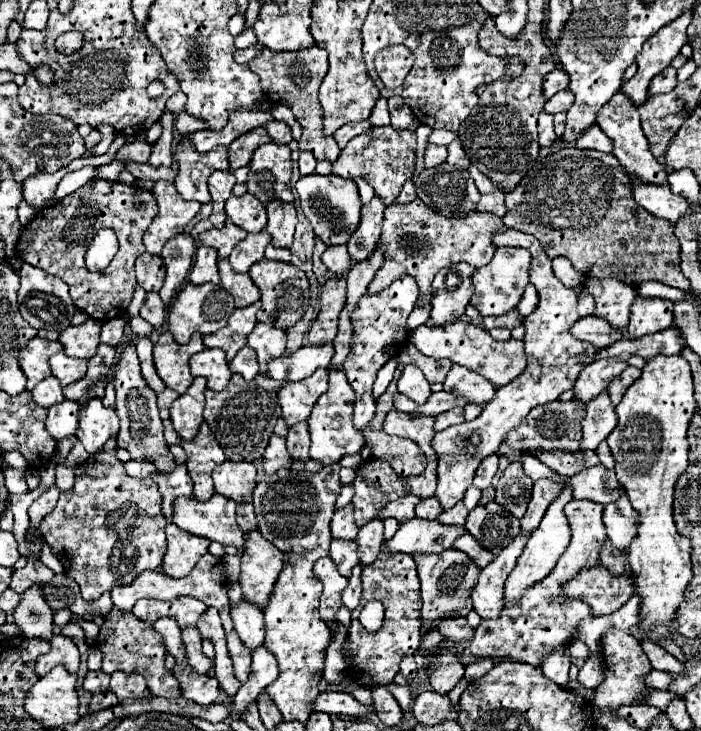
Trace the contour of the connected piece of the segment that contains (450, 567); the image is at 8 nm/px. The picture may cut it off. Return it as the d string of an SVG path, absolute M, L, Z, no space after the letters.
M446 549L438 555L412 555L412 557L416 561L416 569L418 569L420 585L422 585L422 601L424 601L422 633L434 629L438 625L438 621L448 617L450 613L468 615L468 611L472 611L470 593L476 585L480 569L468 555L464 555L462 551L456 551L456 549Z

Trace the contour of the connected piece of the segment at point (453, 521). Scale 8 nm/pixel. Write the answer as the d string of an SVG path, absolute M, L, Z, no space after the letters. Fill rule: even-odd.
M456 503L452 509L448 511L442 511L438 521L444 523L444 525L464 525L466 523L466 515L468 515L468 509L464 507L464 503Z

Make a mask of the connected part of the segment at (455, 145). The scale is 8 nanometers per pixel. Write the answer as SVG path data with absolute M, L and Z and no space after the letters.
M454 139L454 141L448 145L448 159L446 159L446 161L452 163L452 165L458 165L458 167L462 167L462 169L468 169L468 167L470 167L470 159L466 157L466 153L464 153L464 149L462 149L460 139Z

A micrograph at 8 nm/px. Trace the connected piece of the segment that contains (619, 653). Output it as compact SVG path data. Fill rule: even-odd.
M608 629L602 635L602 655L606 661L606 679L596 689L594 707L596 709L618 709L622 705L642 703L642 697L650 691L644 685L644 675L652 671L652 665L646 659L640 643L632 637L632 633L628 629Z

